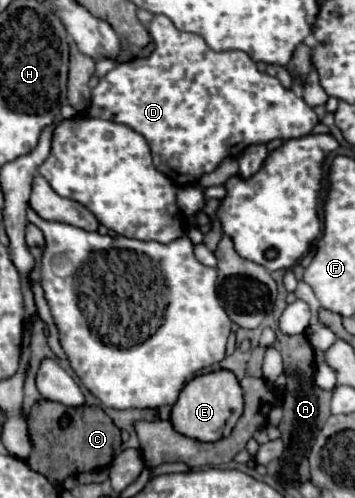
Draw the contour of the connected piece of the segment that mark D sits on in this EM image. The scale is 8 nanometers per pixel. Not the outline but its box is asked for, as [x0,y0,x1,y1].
[87,16,319,186]

